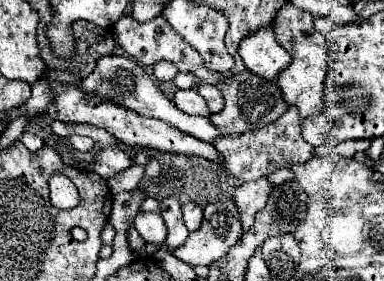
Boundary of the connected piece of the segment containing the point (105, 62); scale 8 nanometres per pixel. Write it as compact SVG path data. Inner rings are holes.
M112 55L112 57L102 57L98 63L96 63L96 69L92 75L88 75L84 79L84 91L86 93L96 93L96 95L102 95L102 97L108 97L112 99L114 103L126 107L126 109L132 109L136 111L138 115L142 117L154 117L154 119L160 119L160 121L166 121L170 125L174 125L176 129L196 137L196 139L202 139L206 143L214 141L218 135L220 135L220 129L216 129L208 117L196 117L196 115L188 115L184 111L180 111L152 81L150 77L146 75L146 71L132 59L126 59L126 57L118 57L118 55Z

